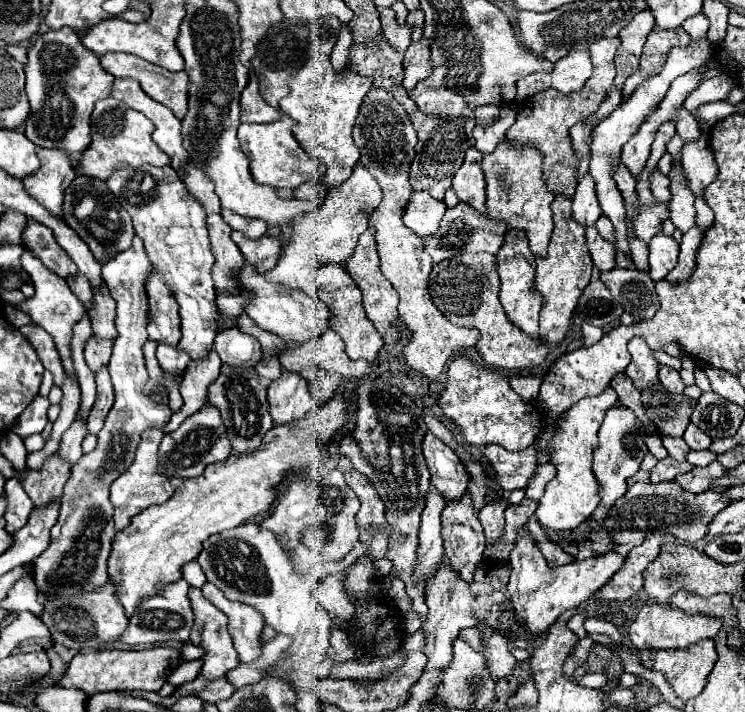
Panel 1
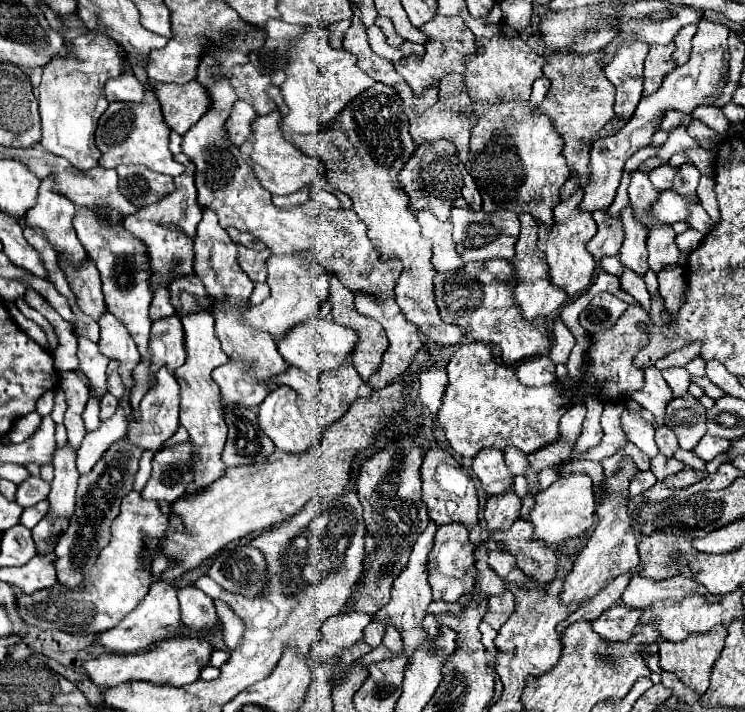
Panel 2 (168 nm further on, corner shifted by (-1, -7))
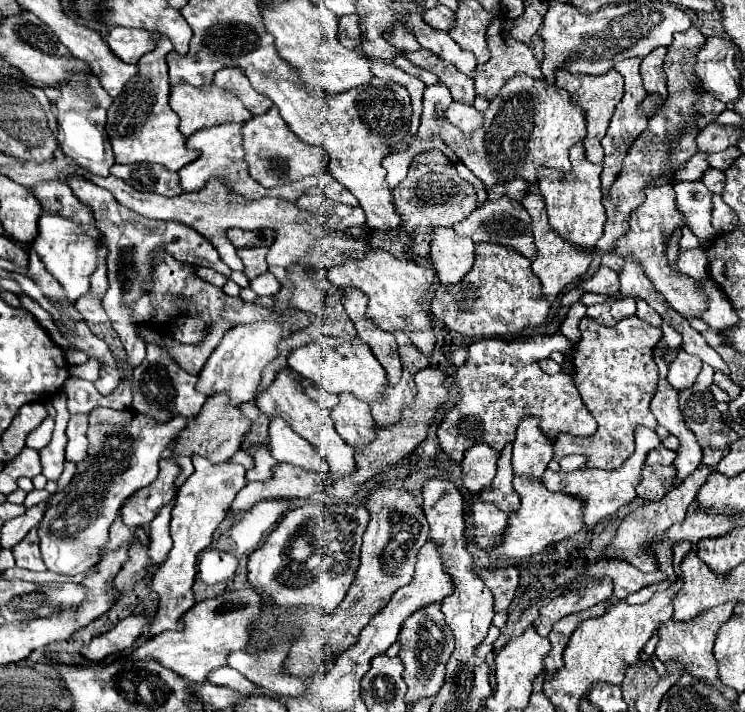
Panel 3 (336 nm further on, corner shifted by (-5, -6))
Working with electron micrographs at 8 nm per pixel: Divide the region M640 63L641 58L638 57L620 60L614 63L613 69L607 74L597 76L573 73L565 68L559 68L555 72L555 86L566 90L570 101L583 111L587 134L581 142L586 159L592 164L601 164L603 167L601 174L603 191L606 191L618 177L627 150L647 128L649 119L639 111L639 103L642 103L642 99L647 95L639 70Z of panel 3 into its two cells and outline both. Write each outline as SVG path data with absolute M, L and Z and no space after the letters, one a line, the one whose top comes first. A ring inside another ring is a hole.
M638 57L627 58L625 60L620 60L618 63L614 63L613 70L624 78L624 94L619 104L615 107L614 114L609 122L609 128L601 141L605 152L603 163L601 163L603 167L601 174L601 190L603 191L606 191L607 187L610 187L611 183L618 177L627 150L630 149L630 145L634 143L634 140L638 138L639 134L647 128L649 119L642 111L639 111L639 103L642 103L642 99L646 98L647 95L647 90L645 90L642 75L639 70L640 63L641 58Z
M559 68L555 72L555 86L558 89L566 90L570 101L578 105L579 109L583 111L587 134L581 142L583 143L586 159L592 162L592 164L603 163L605 152L601 141L609 128L609 122L612 119L615 107L619 104L624 94L623 76L618 75L618 72L615 72L613 69L610 69L607 74L593 76L590 74L573 73L569 72L568 69Z

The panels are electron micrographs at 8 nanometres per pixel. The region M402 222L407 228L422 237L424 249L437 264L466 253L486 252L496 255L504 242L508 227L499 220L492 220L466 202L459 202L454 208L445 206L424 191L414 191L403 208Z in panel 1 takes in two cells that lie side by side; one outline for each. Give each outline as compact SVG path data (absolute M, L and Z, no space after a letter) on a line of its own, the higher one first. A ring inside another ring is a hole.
M414 191L406 206L403 208L402 222L407 228L415 232L419 237L426 237L430 235L436 235L438 228L440 227L441 220L447 211L444 201L436 200L424 191Z
M459 202L454 208L447 208L443 216L438 233L422 237L424 249L437 264L466 253L486 252L496 255L504 242L508 227L499 220L492 220L487 214L482 214L466 202Z

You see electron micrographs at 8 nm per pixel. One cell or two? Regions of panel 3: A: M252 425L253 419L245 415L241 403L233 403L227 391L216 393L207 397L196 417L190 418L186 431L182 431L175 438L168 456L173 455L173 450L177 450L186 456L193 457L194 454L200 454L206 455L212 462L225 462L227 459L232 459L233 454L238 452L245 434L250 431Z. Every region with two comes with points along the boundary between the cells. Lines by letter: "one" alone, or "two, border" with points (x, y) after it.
A: one

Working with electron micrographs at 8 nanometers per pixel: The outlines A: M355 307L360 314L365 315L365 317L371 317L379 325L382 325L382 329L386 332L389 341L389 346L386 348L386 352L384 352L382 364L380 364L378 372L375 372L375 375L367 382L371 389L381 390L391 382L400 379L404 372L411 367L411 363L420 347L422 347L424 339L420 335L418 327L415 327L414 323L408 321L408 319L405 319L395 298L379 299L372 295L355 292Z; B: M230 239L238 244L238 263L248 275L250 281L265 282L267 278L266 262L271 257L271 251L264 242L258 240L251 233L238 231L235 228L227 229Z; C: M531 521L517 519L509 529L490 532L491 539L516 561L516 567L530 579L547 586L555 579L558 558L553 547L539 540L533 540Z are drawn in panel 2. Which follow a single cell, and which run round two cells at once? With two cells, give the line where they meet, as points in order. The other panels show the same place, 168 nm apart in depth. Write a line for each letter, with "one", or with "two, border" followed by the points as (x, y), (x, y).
A: one
B: two, border (238, 244), (255, 250), (265, 248)
C: one

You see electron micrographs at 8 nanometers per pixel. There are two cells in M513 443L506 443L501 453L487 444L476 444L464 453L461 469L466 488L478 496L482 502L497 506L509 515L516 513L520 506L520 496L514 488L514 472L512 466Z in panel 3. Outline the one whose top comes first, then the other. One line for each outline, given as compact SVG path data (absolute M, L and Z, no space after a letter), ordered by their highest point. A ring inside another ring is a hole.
M506 443L500 453L500 459L497 462L496 477L489 489L483 490L479 495L482 502L497 506L502 512L509 515L516 513L520 506L520 496L514 488L514 472L512 466L513 443Z
M476 444L464 453L461 469L466 488L475 496L489 489L497 471L500 453L493 446Z

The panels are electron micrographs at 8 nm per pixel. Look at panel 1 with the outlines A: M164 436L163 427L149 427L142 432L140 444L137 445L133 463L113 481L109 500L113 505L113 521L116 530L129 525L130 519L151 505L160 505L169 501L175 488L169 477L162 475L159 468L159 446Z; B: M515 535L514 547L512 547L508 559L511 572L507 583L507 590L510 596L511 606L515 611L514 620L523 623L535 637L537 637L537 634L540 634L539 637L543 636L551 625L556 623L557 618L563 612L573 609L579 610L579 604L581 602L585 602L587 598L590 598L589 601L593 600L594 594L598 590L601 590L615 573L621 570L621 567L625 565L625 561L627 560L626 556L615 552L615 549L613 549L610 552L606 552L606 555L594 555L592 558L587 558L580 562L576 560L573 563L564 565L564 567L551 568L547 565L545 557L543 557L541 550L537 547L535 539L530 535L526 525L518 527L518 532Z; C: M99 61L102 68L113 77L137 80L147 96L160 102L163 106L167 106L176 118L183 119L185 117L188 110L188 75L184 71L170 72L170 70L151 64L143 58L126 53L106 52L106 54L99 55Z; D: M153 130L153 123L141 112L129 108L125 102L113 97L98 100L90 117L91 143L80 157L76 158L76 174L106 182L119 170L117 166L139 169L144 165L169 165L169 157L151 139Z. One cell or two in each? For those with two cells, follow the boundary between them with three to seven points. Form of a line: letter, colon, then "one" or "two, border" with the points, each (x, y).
A: one
B: one
C: one
D: one

